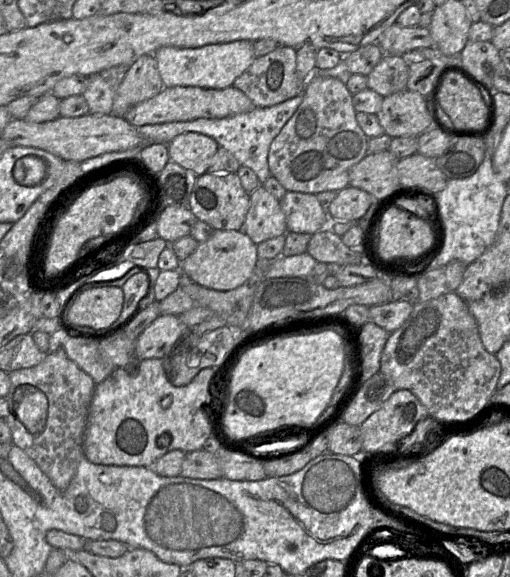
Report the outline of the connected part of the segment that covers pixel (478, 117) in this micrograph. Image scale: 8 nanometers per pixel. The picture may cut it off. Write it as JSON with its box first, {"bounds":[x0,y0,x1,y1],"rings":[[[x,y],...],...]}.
{"bounds":[438,73,490,130],"rings":[[[460,73],[446,75],[438,98],[456,127],[481,130],[488,125],[490,106],[485,95]]]}

